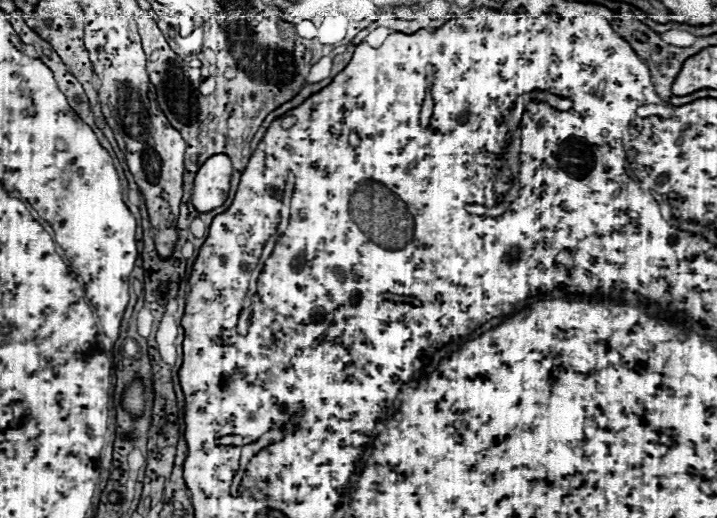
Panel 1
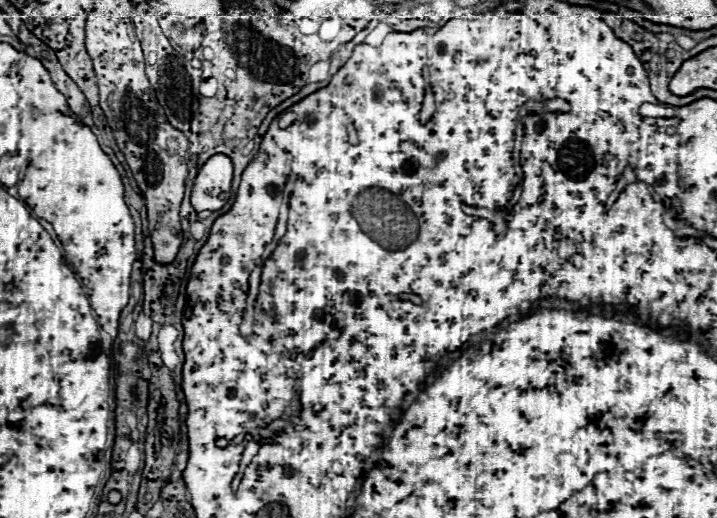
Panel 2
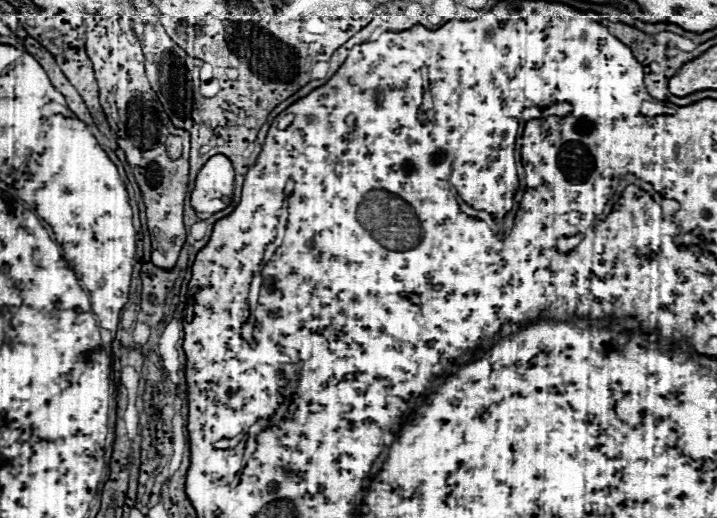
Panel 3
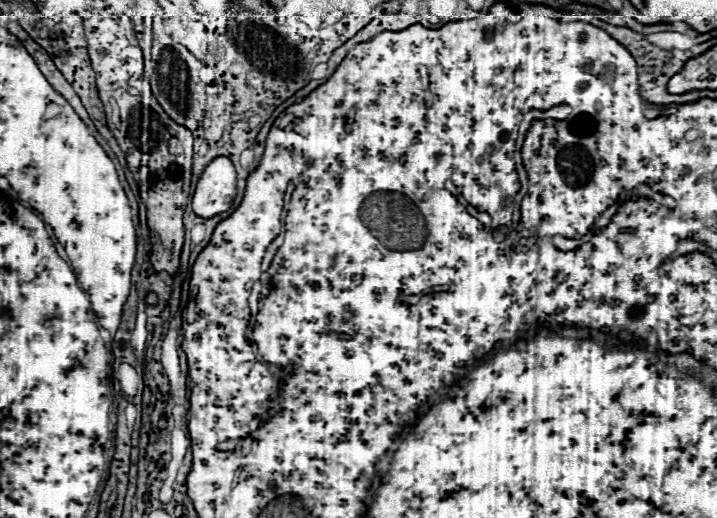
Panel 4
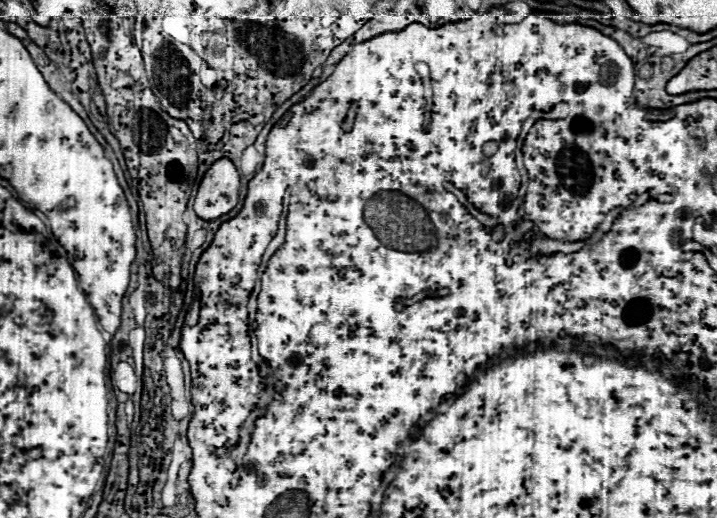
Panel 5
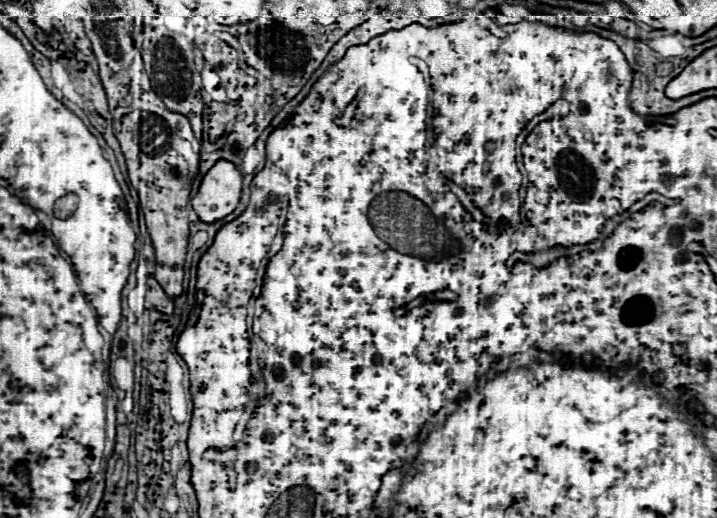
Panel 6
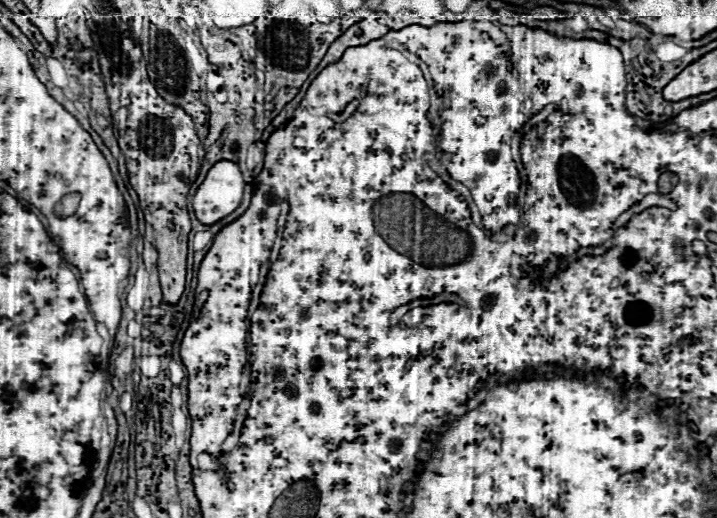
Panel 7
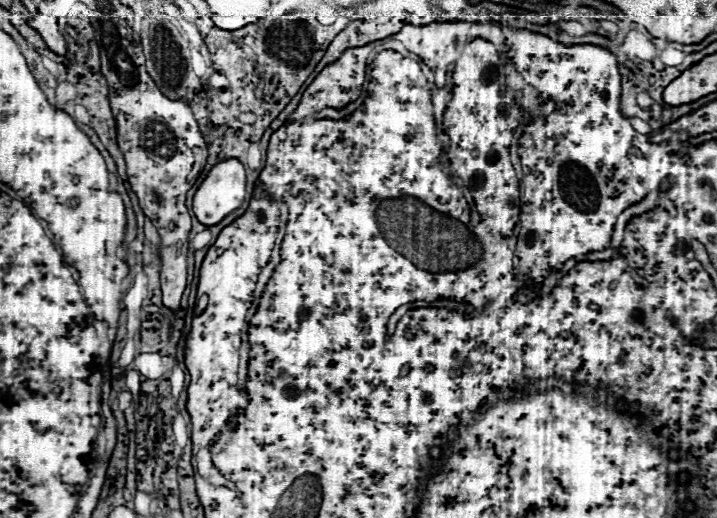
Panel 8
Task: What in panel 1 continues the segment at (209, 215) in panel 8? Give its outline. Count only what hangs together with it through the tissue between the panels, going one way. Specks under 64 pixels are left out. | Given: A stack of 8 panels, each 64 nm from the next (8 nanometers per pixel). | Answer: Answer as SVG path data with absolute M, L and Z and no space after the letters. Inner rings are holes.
M210 156L196 174L191 204L198 212L210 212L222 206L228 198L232 162L228 156Z

